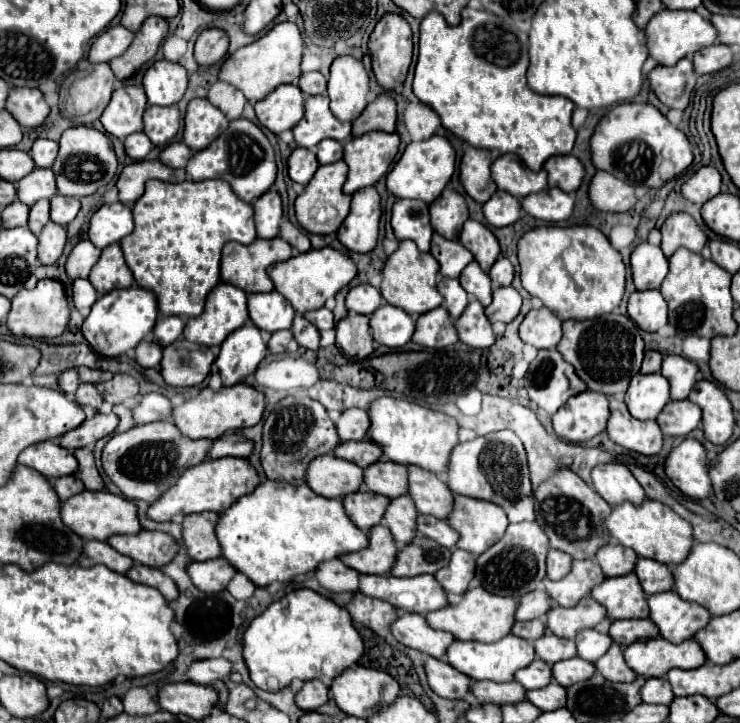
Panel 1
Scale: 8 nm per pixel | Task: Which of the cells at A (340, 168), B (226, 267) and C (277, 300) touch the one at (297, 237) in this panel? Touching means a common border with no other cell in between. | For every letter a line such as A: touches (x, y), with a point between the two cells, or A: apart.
A: touches (303, 230)
B: touches (287, 243)
C: apart

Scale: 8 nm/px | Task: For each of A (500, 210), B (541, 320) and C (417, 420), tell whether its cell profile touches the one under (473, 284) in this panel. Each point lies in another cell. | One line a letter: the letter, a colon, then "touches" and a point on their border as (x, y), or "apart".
A: apart
B: apart
C: apart

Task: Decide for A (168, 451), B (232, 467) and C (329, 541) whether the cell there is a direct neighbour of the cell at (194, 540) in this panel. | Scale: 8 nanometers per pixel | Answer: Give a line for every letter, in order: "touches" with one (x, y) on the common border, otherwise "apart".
A: apart
B: touches (201, 511)
C: touches (217, 536)

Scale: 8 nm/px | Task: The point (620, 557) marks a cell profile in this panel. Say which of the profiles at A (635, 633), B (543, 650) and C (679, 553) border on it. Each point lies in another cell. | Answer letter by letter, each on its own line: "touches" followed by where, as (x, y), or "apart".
A: apart
B: apart
C: touches (626, 547)

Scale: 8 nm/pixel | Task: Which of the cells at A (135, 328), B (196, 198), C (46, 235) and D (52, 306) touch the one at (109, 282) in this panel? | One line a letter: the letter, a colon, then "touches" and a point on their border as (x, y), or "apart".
A: touches (116, 289)
B: touches (126, 263)
C: apart
D: apart

